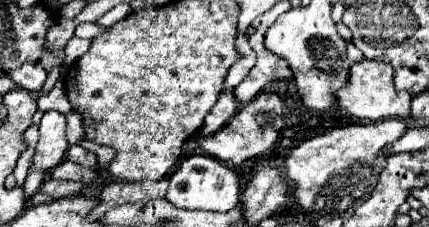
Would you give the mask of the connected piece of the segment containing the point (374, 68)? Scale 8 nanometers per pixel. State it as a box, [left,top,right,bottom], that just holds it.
[339,59,413,121]

